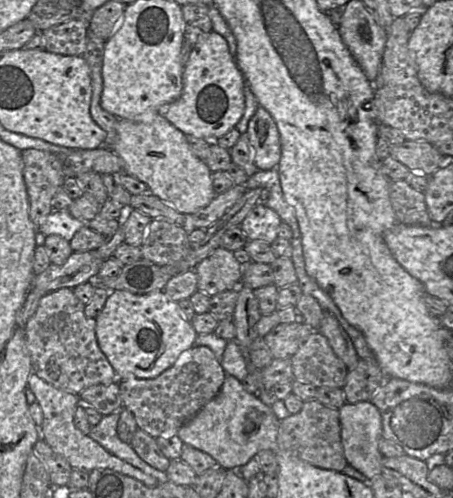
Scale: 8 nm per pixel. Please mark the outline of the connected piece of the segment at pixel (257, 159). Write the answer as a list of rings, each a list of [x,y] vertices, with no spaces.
[[[259,106],[248,123],[246,134],[243,134],[254,153],[254,163],[258,170],[271,170],[276,168],[281,158],[280,134],[276,122],[269,112]]]

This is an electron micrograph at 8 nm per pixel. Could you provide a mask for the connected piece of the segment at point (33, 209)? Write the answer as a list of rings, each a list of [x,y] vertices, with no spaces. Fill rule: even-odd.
[[[25,149],[21,154],[29,197],[29,217],[38,228],[52,212],[52,199],[63,186],[66,177],[55,155],[37,149]]]

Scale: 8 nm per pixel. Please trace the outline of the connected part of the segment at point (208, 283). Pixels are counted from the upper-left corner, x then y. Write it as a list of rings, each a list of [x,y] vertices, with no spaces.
[[[222,247],[215,248],[195,266],[194,271],[197,275],[197,290],[208,296],[235,289],[241,281],[240,263],[232,251]]]

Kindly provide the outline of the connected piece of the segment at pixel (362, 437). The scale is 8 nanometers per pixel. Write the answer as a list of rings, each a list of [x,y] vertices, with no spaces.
[[[370,401],[345,403],[339,409],[341,440],[345,458],[349,465],[363,473],[368,479],[382,473],[382,459],[378,442],[382,436],[382,419],[378,408]]]

